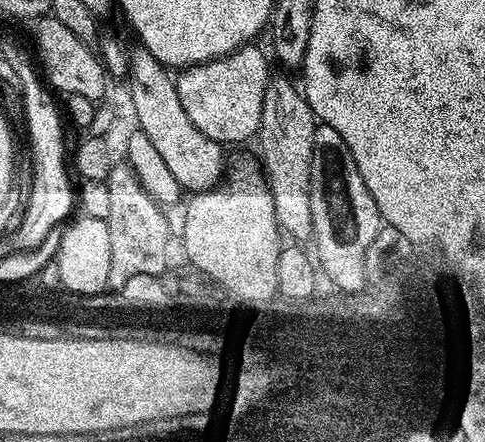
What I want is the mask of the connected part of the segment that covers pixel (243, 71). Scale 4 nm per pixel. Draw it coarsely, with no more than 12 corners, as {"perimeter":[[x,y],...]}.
{"perimeter":[[244,45],[178,72],[185,117],[221,145],[254,140],[273,71]]}

